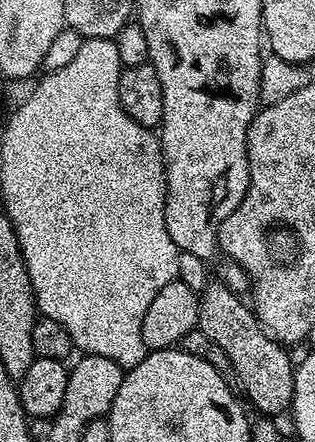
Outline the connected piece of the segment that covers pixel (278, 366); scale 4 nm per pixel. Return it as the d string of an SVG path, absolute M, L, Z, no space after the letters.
M215 282L201 292L199 297L198 327L221 350L225 350L230 371L239 375L239 384L243 387L242 395L247 395L246 403L267 418L279 418L291 407L293 398L293 374L295 366L290 362L289 351L278 340L272 338L255 317L254 311L242 304L240 297L226 288L222 282Z

